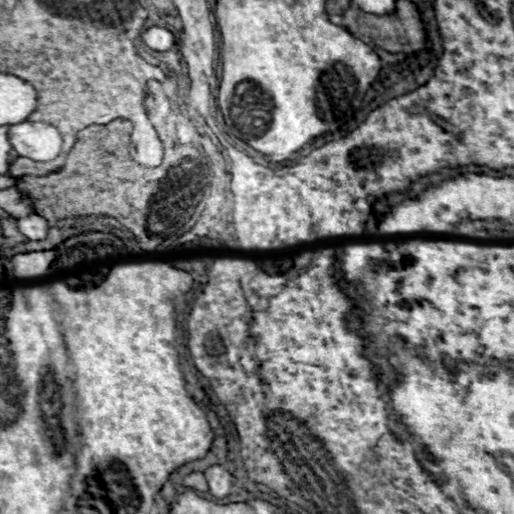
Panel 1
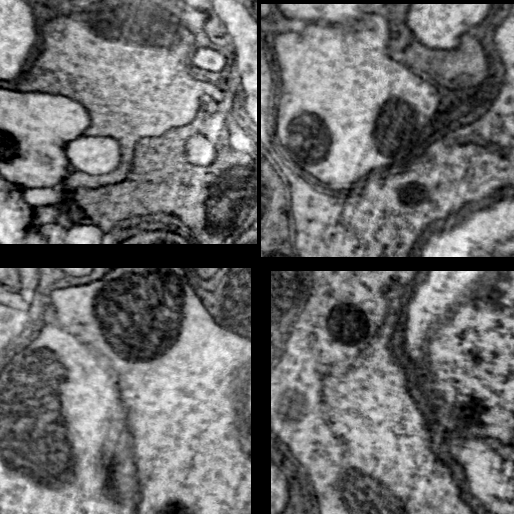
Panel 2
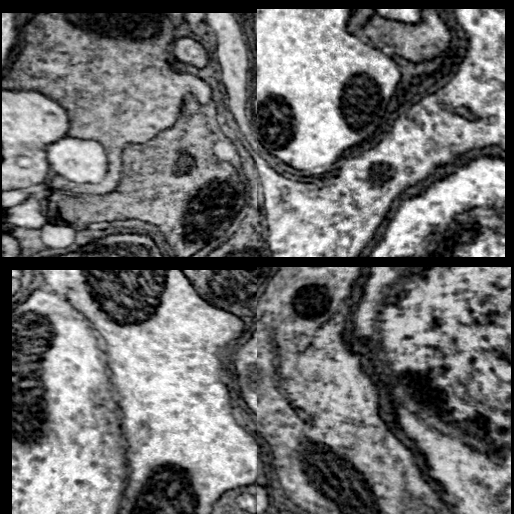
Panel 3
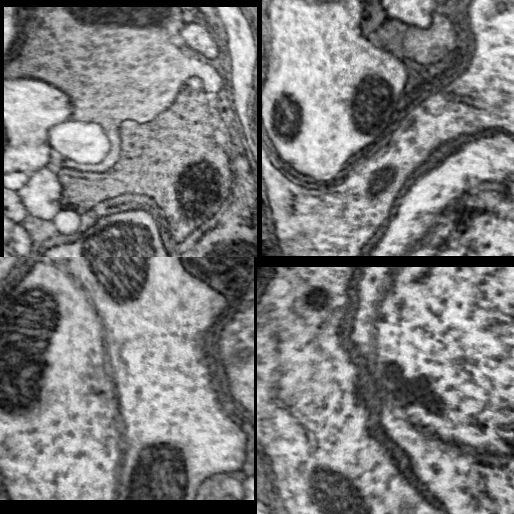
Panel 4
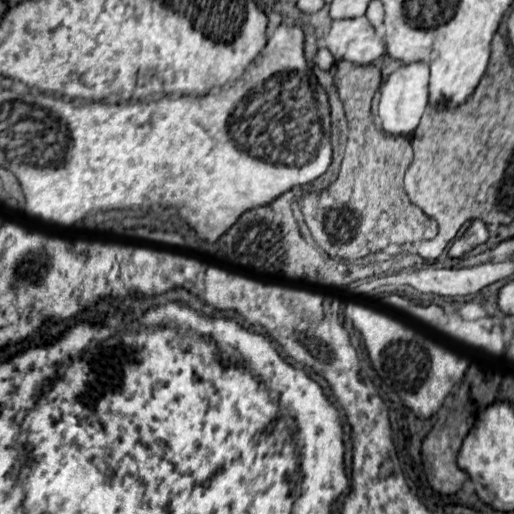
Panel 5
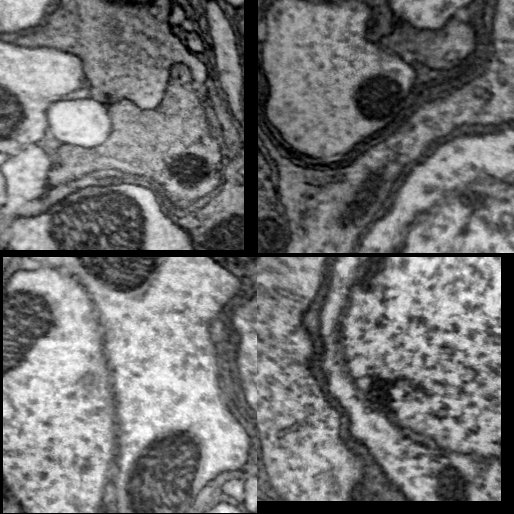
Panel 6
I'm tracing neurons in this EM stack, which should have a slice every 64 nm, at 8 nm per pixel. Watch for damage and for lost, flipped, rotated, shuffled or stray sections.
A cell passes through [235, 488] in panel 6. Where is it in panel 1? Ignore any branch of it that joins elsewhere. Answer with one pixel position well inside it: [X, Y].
[195, 479]

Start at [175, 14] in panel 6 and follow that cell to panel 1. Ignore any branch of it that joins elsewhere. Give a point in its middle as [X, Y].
[163, 40]

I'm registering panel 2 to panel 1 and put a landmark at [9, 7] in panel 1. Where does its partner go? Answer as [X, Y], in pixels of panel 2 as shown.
[58, 32]

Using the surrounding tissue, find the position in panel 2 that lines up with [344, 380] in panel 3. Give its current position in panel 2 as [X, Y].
[382, 407]

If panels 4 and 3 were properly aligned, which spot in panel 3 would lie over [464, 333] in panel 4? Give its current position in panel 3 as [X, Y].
[459, 327]

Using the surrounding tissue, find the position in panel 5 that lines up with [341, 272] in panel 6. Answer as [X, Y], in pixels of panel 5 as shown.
[227, 320]

